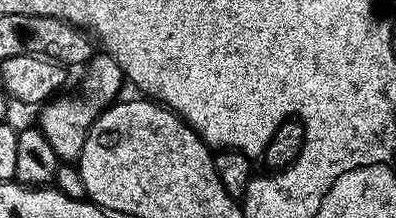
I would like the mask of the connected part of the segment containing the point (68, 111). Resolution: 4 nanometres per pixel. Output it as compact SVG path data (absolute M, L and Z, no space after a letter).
M107 53L93 54L92 60L86 64L87 71L88 76L84 79L84 99L80 95L64 93L49 99L38 111L40 132L44 134L46 141L50 141L50 149L54 149L57 160L60 161L79 160L82 145L86 145L86 137L94 121L100 116L100 112L119 96L116 94L119 93L120 86L125 86L126 83L124 71L118 61L114 61L114 57Z

